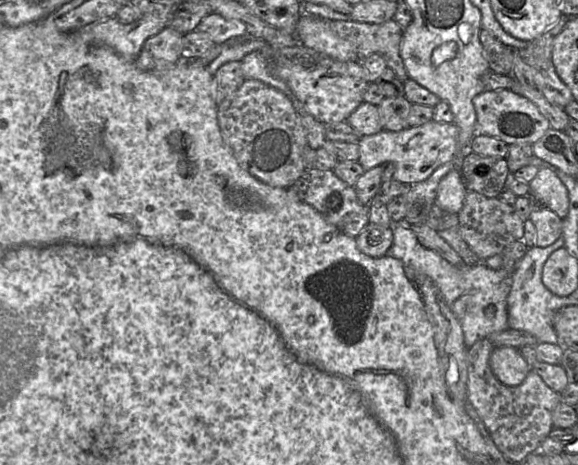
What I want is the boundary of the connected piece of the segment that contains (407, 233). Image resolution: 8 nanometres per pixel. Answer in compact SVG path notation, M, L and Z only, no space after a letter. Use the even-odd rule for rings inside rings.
M392 221L392 229L393 244L385 256L401 260L406 275L413 284L417 275L427 275L437 284L446 304L460 322L467 348L494 332L508 329L507 297L512 288L513 268L492 269L485 262L472 266L455 266L434 250L425 248L405 221ZM489 305L496 308L493 318L488 318L485 314Z

